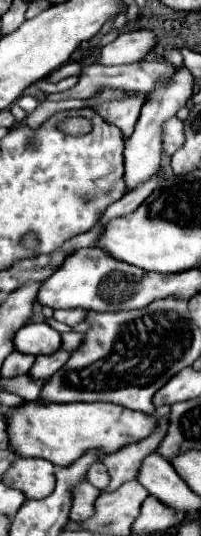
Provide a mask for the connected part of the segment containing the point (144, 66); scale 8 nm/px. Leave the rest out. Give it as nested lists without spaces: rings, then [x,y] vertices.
[[[139,61],[139,63],[129,63],[129,65],[115,65],[115,67],[107,67],[107,65],[89,65],[83,67],[81,75],[79,75],[79,83],[73,89],[61,91],[61,93],[53,93],[47,95],[45,99],[51,101],[61,101],[61,99],[87,99],[93,97],[99,89],[103,87],[115,87],[115,89],[129,89],[129,91],[141,91],[141,93],[151,93],[159,81],[163,77],[171,77],[175,73],[175,67],[165,63],[165,61]]]

